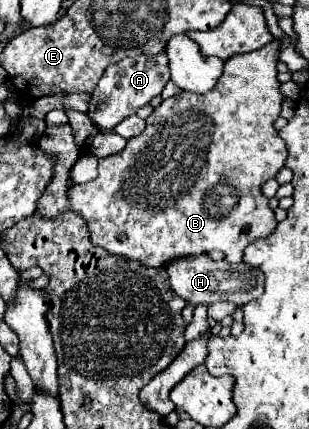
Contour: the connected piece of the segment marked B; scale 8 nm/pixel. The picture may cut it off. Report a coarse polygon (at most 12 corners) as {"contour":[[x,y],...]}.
{"contour":[[282,40],[180,92],[68,190],[92,244],[238,264],[278,222],[260,186]]}

